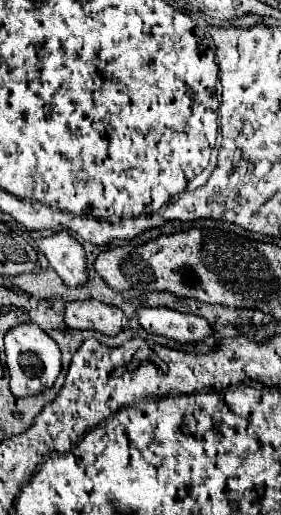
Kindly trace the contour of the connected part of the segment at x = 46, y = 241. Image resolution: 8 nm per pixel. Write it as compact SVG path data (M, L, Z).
M68 231L42 237L38 241L38 249L46 255L50 267L62 277L66 285L86 283L86 253L82 245L68 235Z

